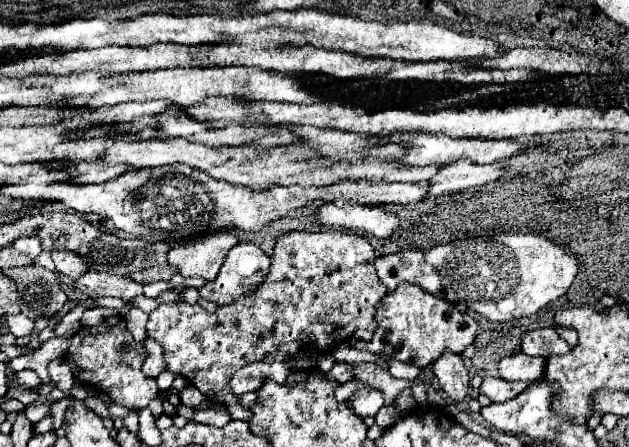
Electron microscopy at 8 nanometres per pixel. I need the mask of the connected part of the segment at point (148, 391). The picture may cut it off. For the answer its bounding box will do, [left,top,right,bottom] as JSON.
[63,316,158,408]

